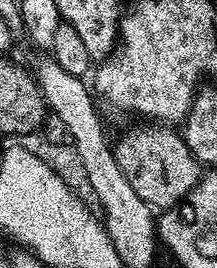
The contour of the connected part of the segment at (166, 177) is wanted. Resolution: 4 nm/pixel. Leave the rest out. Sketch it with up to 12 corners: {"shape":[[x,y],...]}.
{"shape":[[139,124],[113,153],[133,192],[175,206],[201,177],[182,133]]}

